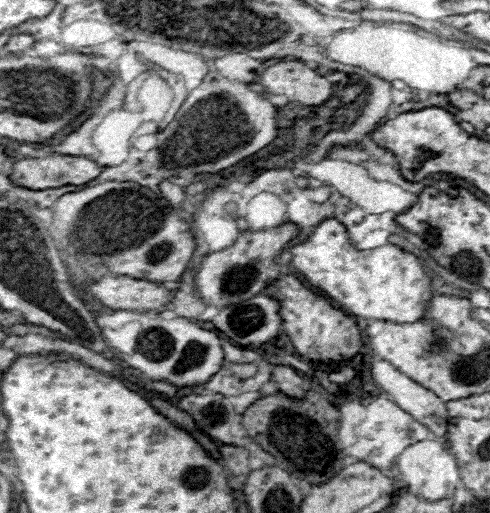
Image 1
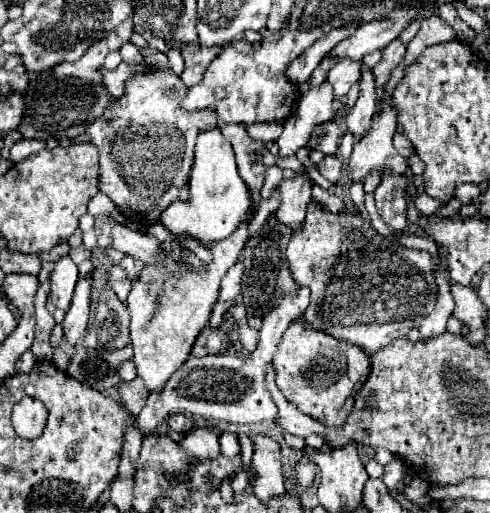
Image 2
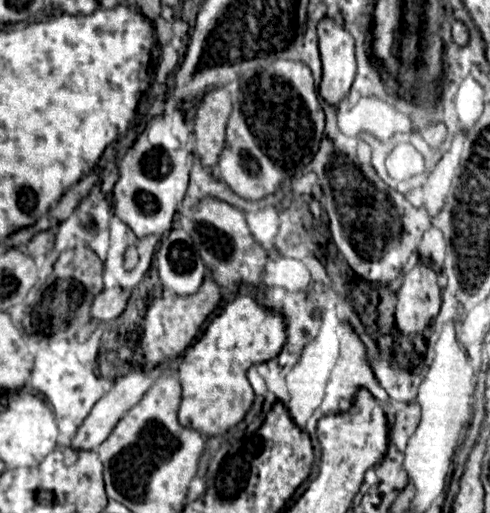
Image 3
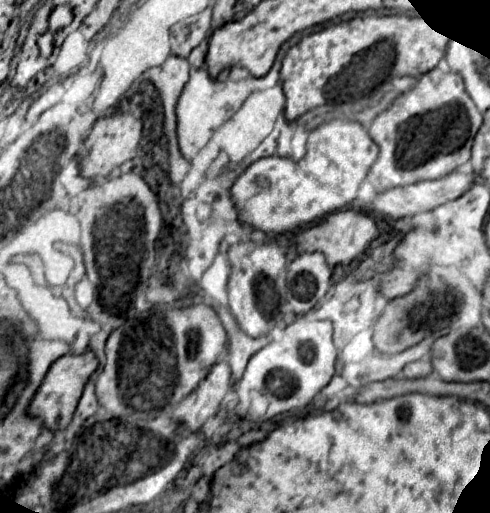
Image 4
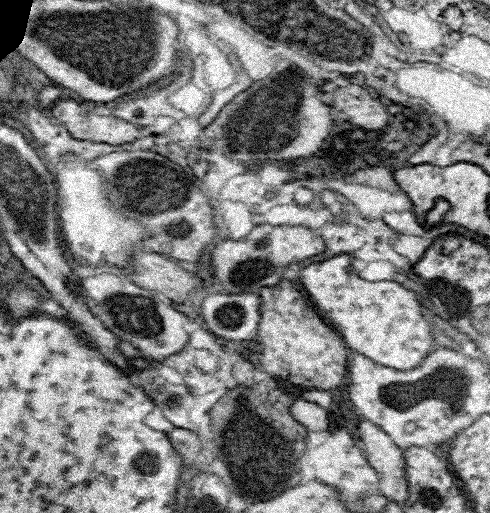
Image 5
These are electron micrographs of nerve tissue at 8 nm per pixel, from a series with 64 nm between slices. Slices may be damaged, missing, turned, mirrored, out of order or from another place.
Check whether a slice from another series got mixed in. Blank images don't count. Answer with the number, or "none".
2

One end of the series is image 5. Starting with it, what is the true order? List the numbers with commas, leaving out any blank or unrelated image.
5, 1, 3, 4

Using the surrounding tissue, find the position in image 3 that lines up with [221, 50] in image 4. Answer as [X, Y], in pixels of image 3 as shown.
[368, 424]

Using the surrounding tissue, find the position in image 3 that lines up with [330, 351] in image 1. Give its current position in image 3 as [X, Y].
[149, 340]

